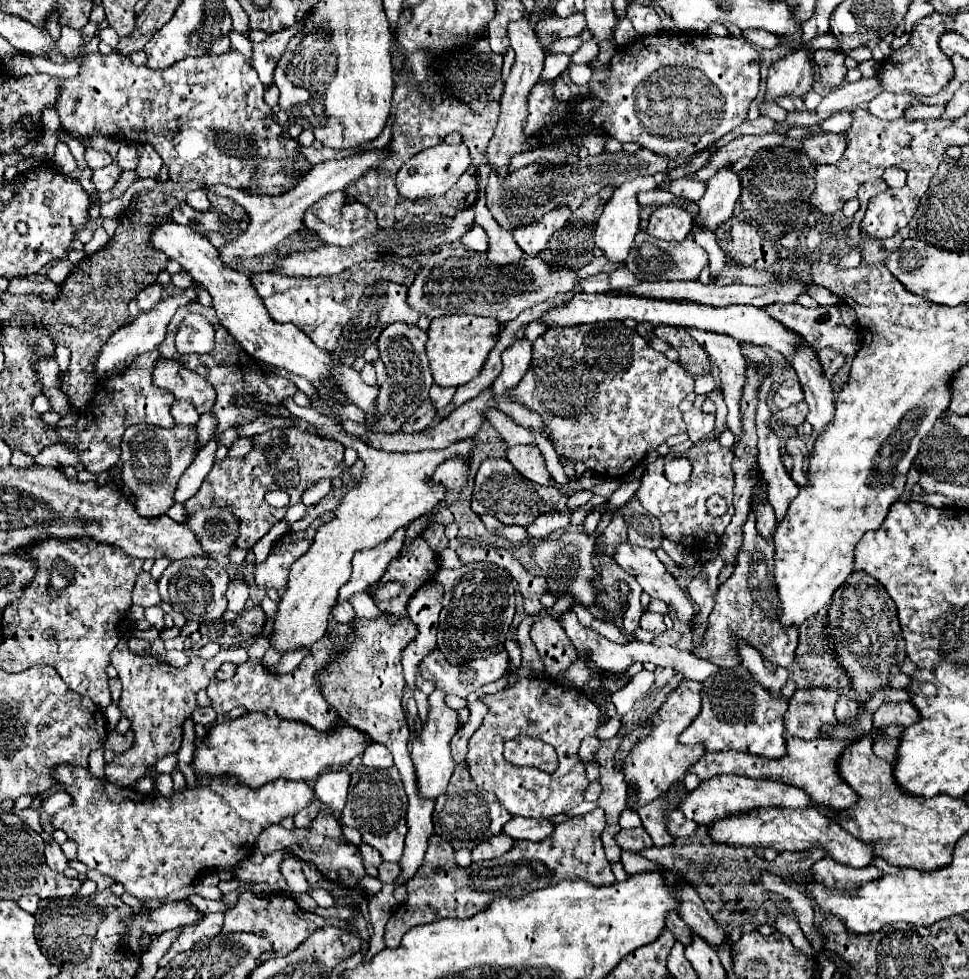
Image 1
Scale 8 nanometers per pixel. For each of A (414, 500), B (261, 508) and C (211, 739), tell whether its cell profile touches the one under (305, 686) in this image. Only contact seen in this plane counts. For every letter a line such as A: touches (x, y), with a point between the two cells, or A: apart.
A: touches (317, 640)
B: apart
C: touches (293, 719)

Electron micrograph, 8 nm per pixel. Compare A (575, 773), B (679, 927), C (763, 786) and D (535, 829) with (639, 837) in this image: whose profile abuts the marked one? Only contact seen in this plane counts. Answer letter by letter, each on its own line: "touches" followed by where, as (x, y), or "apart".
A: apart
B: apart
C: apart
D: apart

